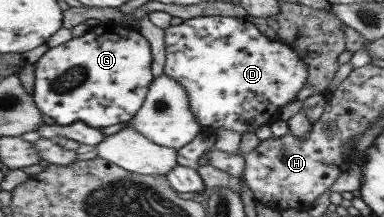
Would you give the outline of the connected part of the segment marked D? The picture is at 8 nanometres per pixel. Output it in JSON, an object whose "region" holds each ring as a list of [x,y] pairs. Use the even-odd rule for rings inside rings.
{"region":[[[201,16],[189,18],[177,26],[163,29],[164,67],[162,74],[174,80],[187,93],[189,109],[202,125],[200,134],[209,138],[217,128],[228,128],[240,135],[254,132],[258,126],[278,120],[278,112],[296,100],[295,95],[306,86],[306,64],[296,50],[281,39],[270,40],[242,18]]]}

